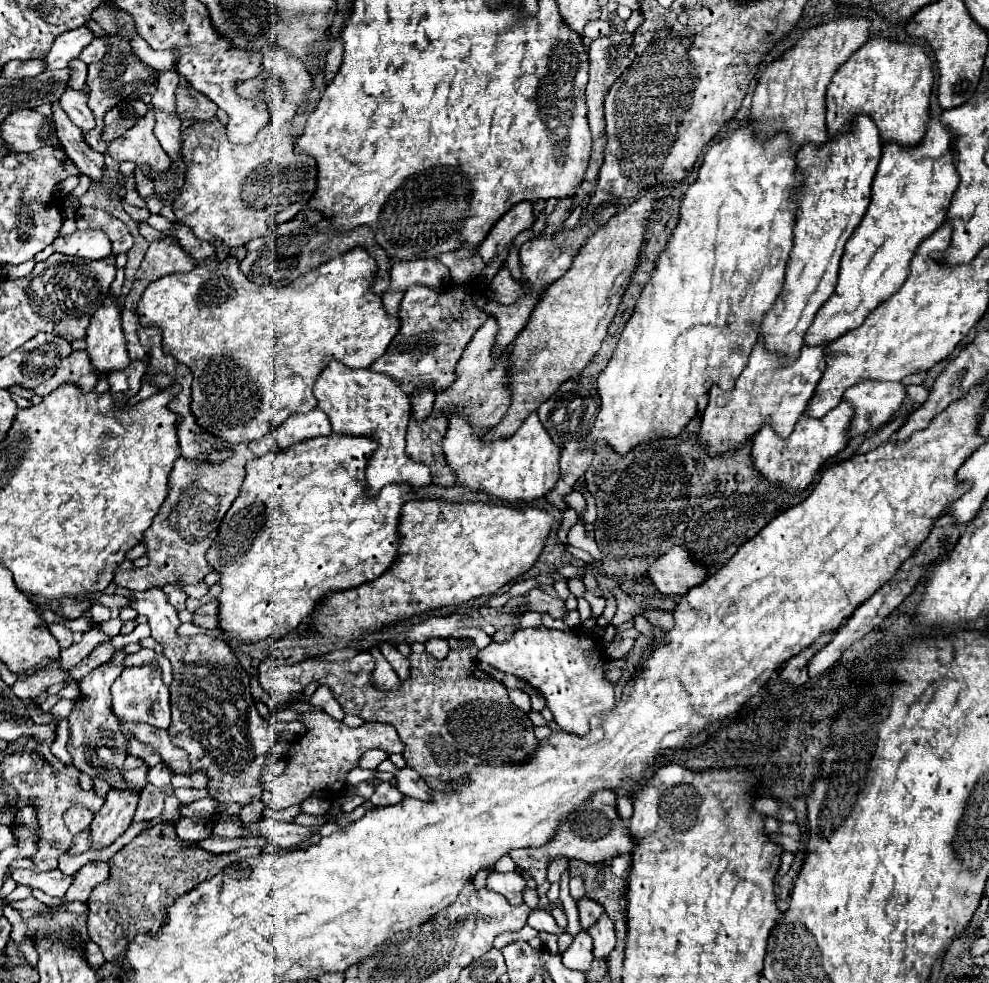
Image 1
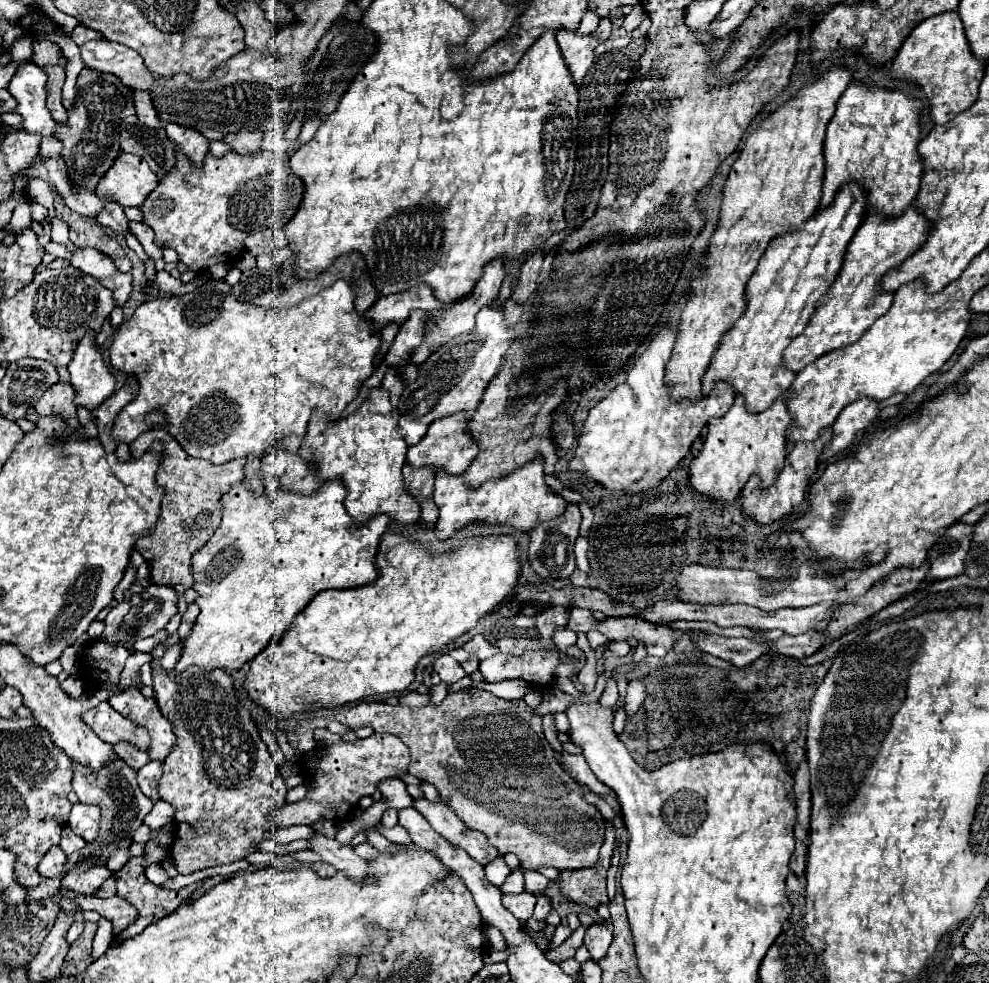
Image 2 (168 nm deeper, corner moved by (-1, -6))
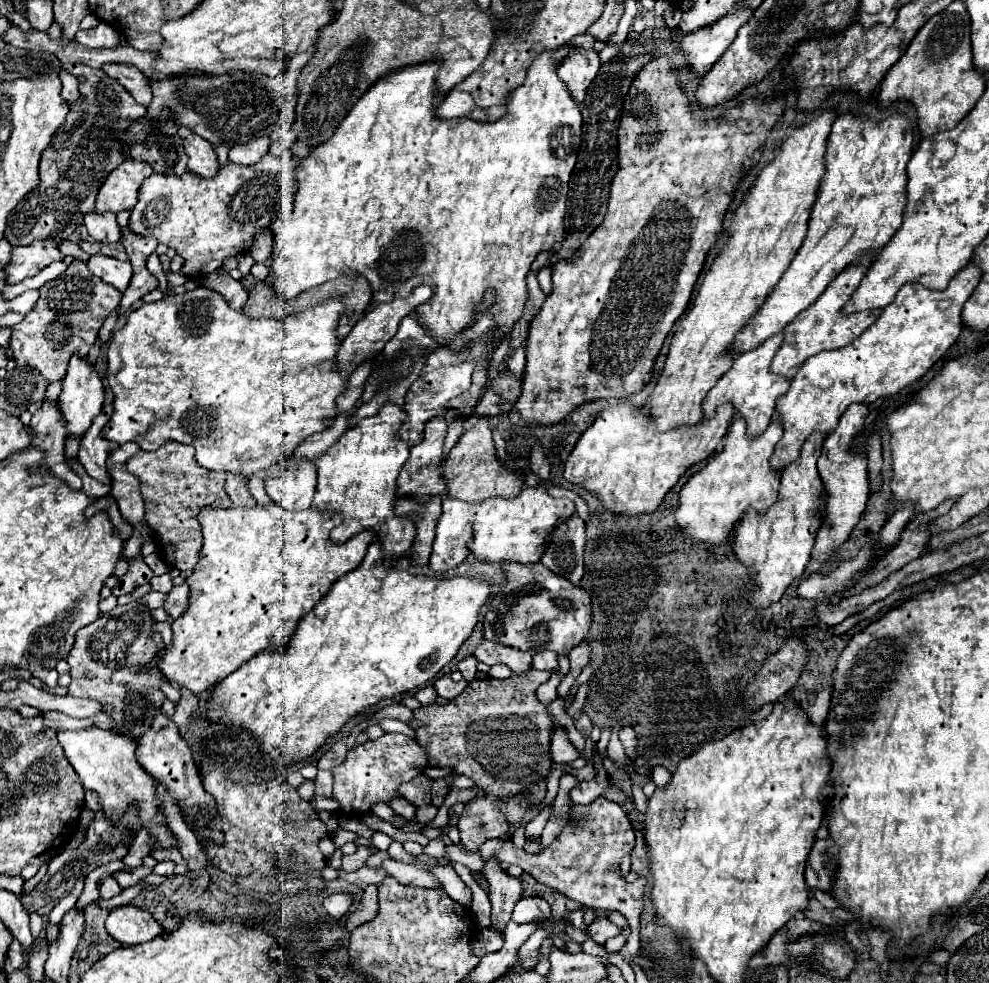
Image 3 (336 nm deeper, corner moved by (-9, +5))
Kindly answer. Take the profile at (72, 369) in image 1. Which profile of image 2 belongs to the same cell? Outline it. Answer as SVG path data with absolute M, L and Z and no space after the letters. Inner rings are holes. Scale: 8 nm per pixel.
M58 381L56 385L52 385L50 389L46 389L46 393L40 397L40 401L36 403L36 411L38 415L62 415L68 421L68 429L76 429L78 425L78 407L74 403L76 395L72 391L70 383L62 383Z

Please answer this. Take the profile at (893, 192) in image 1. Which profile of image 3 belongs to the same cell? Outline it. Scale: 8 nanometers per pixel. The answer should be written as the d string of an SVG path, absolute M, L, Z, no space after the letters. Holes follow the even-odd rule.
M864 256L858 264L846 268L828 288L826 292L814 302L810 304L806 310L802 310L786 328L784 328L784 340L782 346L778 348L770 372L772 374L780 374L788 380L792 380L796 376L796 372L800 370L800 366L806 362L806 358L822 352L822 350L834 350L840 346L848 346L852 340L856 340L870 324L874 324L874 320L878 318L880 310L870 310L870 312L860 312L860 314L842 314L840 308L850 300L850 296L856 292L860 280L864 278L864 274L868 272L872 260L868 256Z

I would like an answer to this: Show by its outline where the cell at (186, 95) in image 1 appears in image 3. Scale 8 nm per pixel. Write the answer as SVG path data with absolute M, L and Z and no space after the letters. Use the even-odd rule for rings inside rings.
M186 126L178 128L178 136L182 138L184 152L188 154L188 170L202 178L216 176L216 170L220 170L220 164L216 160L214 146L208 144L208 140L202 140L200 136L196 136L196 132L192 132Z

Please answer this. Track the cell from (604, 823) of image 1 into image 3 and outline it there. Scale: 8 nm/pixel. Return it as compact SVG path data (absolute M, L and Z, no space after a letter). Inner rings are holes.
M528 670L526 674L512 674L506 680L498 678L476 678L466 686L466 690L450 700L446 706L430 704L422 706L420 710L414 712L414 720L422 720L426 728L416 730L416 740L426 748L428 752L428 764L430 766L454 766L454 772L464 774L472 778L480 790L488 792L490 798L476 798L466 804L466 810L458 818L458 830L462 844L468 846L470 852L478 852L478 846L484 840L498 838L510 830L510 822L506 820L504 812L496 808L496 804L508 796L522 794L532 782L538 778L548 776L552 770L552 762L548 758L548 748L550 748L550 716L546 708L538 702L536 698L536 688L546 682L552 676L552 672L540 672L540 670Z

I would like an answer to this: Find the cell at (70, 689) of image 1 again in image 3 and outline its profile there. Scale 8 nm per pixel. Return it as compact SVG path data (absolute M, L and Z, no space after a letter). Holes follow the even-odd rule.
M88 728L88 730L78 730L78 732L60 730L58 740L64 748L68 762L76 770L82 786L98 794L100 810L112 824L120 824L122 816L128 812L128 806L136 806L140 808L138 828L144 828L154 838L154 842L148 842L150 852L156 848L160 850L178 848L178 840L172 834L172 830L166 826L166 816L160 812L162 802L156 796L156 784L144 772L144 768L140 768L136 760L136 746L138 746L136 740L114 734L112 730L100 730L100 728Z

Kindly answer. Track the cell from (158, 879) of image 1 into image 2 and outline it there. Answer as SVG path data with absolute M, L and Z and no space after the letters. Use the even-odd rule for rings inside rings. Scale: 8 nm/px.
M146 853L138 855L138 857L132 857L120 871L114 873L116 889L118 889L116 895L122 897L122 899L126 899L130 905L134 905L136 911L138 911L138 917L136 917L136 921L132 925L128 925L124 931L120 931L118 935L112 937L112 945L118 945L118 943L126 941L128 937L134 937L134 935L142 933L150 923L154 923L154 921L158 921L158 919L174 913L184 903L184 899L188 899L188 895L192 895L196 891L196 887L200 887L200 883L194 883L194 885L188 885L188 887L182 887L182 889L174 891L174 889L164 889L160 885L154 885L144 875L144 859L146 859Z

